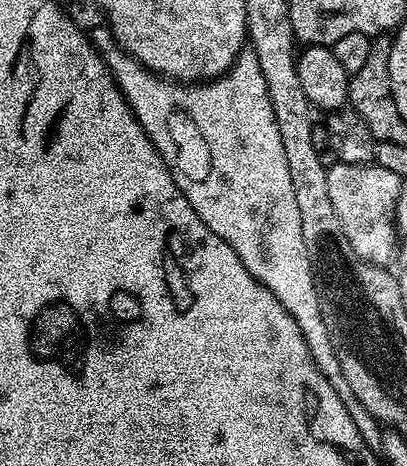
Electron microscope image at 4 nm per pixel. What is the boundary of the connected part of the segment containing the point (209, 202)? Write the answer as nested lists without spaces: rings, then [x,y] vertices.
[[[104,25],[93,29],[89,33],[89,38],[97,50],[101,52],[104,63],[110,69],[111,76],[115,78],[116,87],[126,97],[127,103],[137,117],[137,121],[143,126],[145,133],[161,153],[165,165],[171,170],[172,177],[175,178],[175,183],[181,189],[181,193],[185,193],[189,205],[193,205],[197,217],[201,217],[201,221],[205,221],[205,225],[209,225],[209,229],[213,233],[217,233],[217,237],[221,237],[221,241],[229,244],[233,249],[233,253],[237,253],[237,257],[241,257],[245,269],[249,269],[252,277],[261,285],[265,285],[269,289],[269,293],[273,293],[273,297],[277,297],[277,301],[281,301],[281,305],[291,314],[293,321],[297,321],[297,325],[309,345],[309,353],[313,357],[317,369],[321,369],[321,373],[325,373],[329,385],[333,385],[337,397],[341,397],[341,405],[345,405],[345,409],[349,409],[349,417],[353,417],[353,425],[357,425],[357,429],[361,429],[361,437],[365,437],[365,441],[373,449],[378,448],[382,444],[384,430],[381,428],[381,424],[369,413],[369,409],[365,409],[365,405],[361,405],[361,401],[357,401],[357,396],[353,394],[353,389],[349,386],[349,380],[345,377],[345,373],[341,373],[337,353],[333,353],[333,341],[329,341],[329,329],[325,329],[325,317],[321,317],[321,305],[319,304],[321,291],[315,281],[315,273],[313,264],[309,261],[309,253],[305,249],[305,237],[301,237],[301,212],[297,209],[297,197],[293,193],[293,180],[289,177],[289,164],[285,161],[285,149],[281,145],[281,132],[277,129],[277,117],[273,117],[273,105],[269,101],[269,89],[265,85],[265,76],[261,74],[261,65],[257,62],[257,53],[245,49],[235,58],[235,63],[227,70],[227,74],[220,75],[217,79],[212,79],[206,83],[181,83],[155,75],[138,63],[129,52],[118,45],[113,45],[110,26]]]

